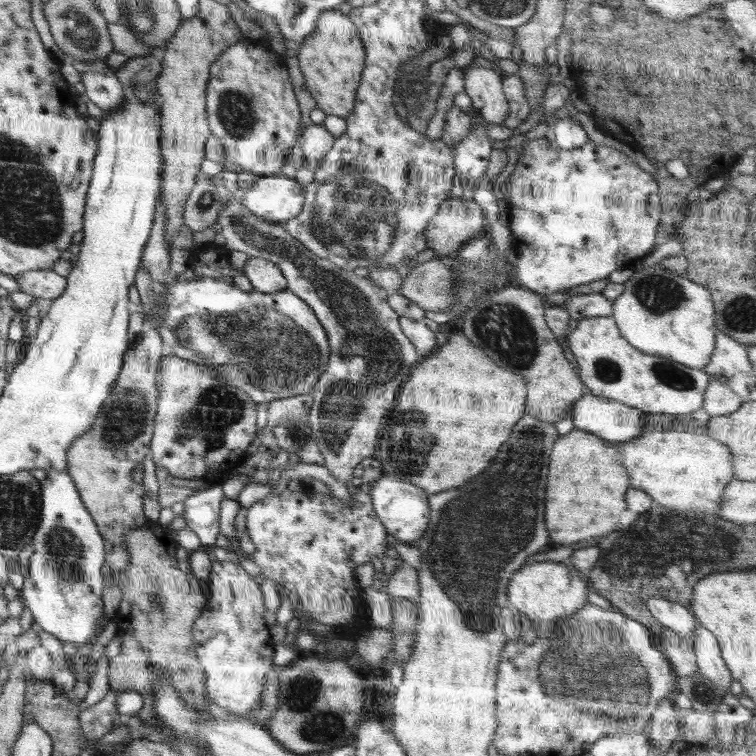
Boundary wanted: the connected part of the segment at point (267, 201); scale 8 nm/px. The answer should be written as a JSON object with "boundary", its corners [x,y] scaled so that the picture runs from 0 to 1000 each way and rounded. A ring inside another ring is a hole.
{"boundary":[[[374,230],[347,231],[321,261],[335,284],[356,295],[374,295],[402,275],[402,247]]]}

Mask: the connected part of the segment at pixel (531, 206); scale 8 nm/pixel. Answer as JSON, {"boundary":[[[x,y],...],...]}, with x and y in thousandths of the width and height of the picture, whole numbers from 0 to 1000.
{"boundary":[[[729,181],[708,184],[693,189],[690,193],[690,204],[685,209],[685,214],[675,233],[675,263],[672,263],[673,274],[673,303],[679,315],[680,327],[685,339],[683,349],[683,366],[688,372],[688,380],[706,385],[713,390],[724,390],[751,385],[767,377],[783,374],[786,372],[804,369],[807,361],[821,353],[828,353],[839,345],[858,345],[858,337],[868,317],[868,307],[870,307],[870,296],[878,291],[880,280],[874,275],[874,262],[872,257],[872,246],[869,239],[844,220],[837,209],[828,204],[823,204],[817,198],[810,198],[808,194],[800,192],[786,190],[782,185],[775,188],[767,196],[757,196],[757,198],[746,198],[741,194],[730,196],[729,190],[722,187]]]}

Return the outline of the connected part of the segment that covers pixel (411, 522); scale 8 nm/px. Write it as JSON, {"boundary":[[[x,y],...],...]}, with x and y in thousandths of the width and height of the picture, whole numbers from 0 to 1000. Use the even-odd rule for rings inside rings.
{"boundary":[[[505,630],[491,640],[491,664],[495,677],[503,687],[503,692],[511,698],[512,706],[521,709],[529,718],[545,721],[550,714],[561,709],[569,688],[569,671],[566,653],[556,644],[537,638],[536,634],[524,630]]]}

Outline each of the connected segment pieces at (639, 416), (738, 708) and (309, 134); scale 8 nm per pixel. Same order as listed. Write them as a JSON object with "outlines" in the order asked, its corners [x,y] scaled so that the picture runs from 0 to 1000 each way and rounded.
{"outlines":[[[[779,519],[762,529],[754,544],[759,566],[811,586],[831,583],[853,569],[854,546]]],[[[967,915],[956,918],[955,929],[946,942],[947,976],[944,983],[955,988],[968,988],[974,979],[976,960],[987,960],[999,946],[984,935]]],[[[415,164],[405,168],[397,180],[397,196],[402,204],[401,217],[415,226],[423,218],[426,208],[442,190],[442,180],[429,168],[429,164]]]]}

